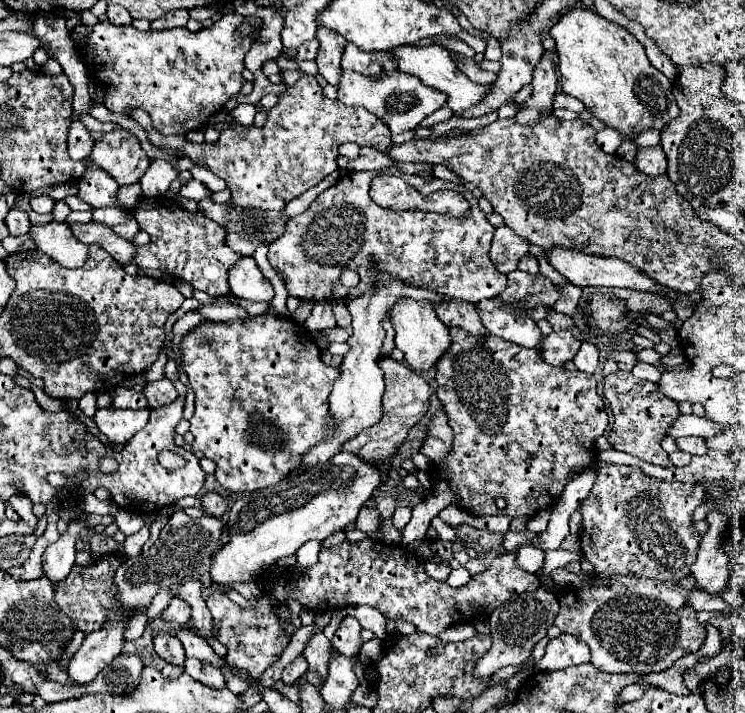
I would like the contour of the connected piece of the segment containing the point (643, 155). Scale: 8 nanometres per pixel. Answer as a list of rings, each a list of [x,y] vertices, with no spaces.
[[[651,146],[651,148],[639,148],[635,154],[635,162],[639,172],[647,176],[661,176],[667,170],[667,158],[661,146]]]

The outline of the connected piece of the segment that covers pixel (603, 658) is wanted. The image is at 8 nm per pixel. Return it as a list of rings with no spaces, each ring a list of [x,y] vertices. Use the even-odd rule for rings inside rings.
[[[613,576],[613,586],[609,588],[585,588],[575,590],[567,588],[563,594],[557,594],[561,610],[555,618],[555,626],[561,632],[571,632],[581,638],[591,650],[591,664],[601,672],[611,674],[629,674],[629,672],[663,672],[671,668],[679,658],[697,652],[707,636],[705,624],[697,620],[697,612],[687,602],[689,590],[695,588],[695,578],[687,576],[679,582],[659,582],[651,578],[635,576]]]

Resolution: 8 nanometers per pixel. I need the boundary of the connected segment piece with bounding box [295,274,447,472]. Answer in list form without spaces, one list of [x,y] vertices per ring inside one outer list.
[[[379,274],[379,284],[373,292],[351,300],[349,302],[349,312],[353,316],[353,334],[347,340],[349,344],[349,352],[343,356],[341,362],[341,376],[335,380],[333,390],[329,394],[329,414],[333,418],[333,432],[331,436],[327,436],[327,440],[321,440],[319,444],[315,444],[305,456],[301,466],[295,472],[305,472],[315,468],[317,464],[325,464],[327,460],[331,460],[331,456],[339,454],[343,444],[351,438],[355,438],[359,432],[363,432],[365,428],[377,424],[377,420],[381,420],[381,398],[383,398],[383,372],[377,366],[379,360],[379,352],[381,352],[381,344],[385,338],[385,330],[381,326],[383,316],[389,314],[389,310],[393,308],[393,304],[399,298],[415,298],[415,300],[429,300],[431,304],[441,304],[447,300],[447,296],[441,296],[433,290],[423,290],[423,288],[413,288],[413,286],[405,286],[399,280],[393,280],[389,274]]]

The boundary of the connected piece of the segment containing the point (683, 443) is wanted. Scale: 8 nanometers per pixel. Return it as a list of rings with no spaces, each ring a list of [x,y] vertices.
[[[679,438],[679,440],[675,440],[675,444],[679,450],[689,452],[689,454],[705,454],[707,452],[703,438]]]

